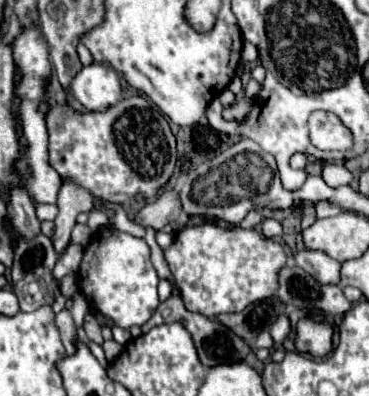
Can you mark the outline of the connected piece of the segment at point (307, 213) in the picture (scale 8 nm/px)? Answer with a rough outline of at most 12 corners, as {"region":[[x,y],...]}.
{"region":[[306,202],[302,208],[302,229],[315,220],[315,206]]}

